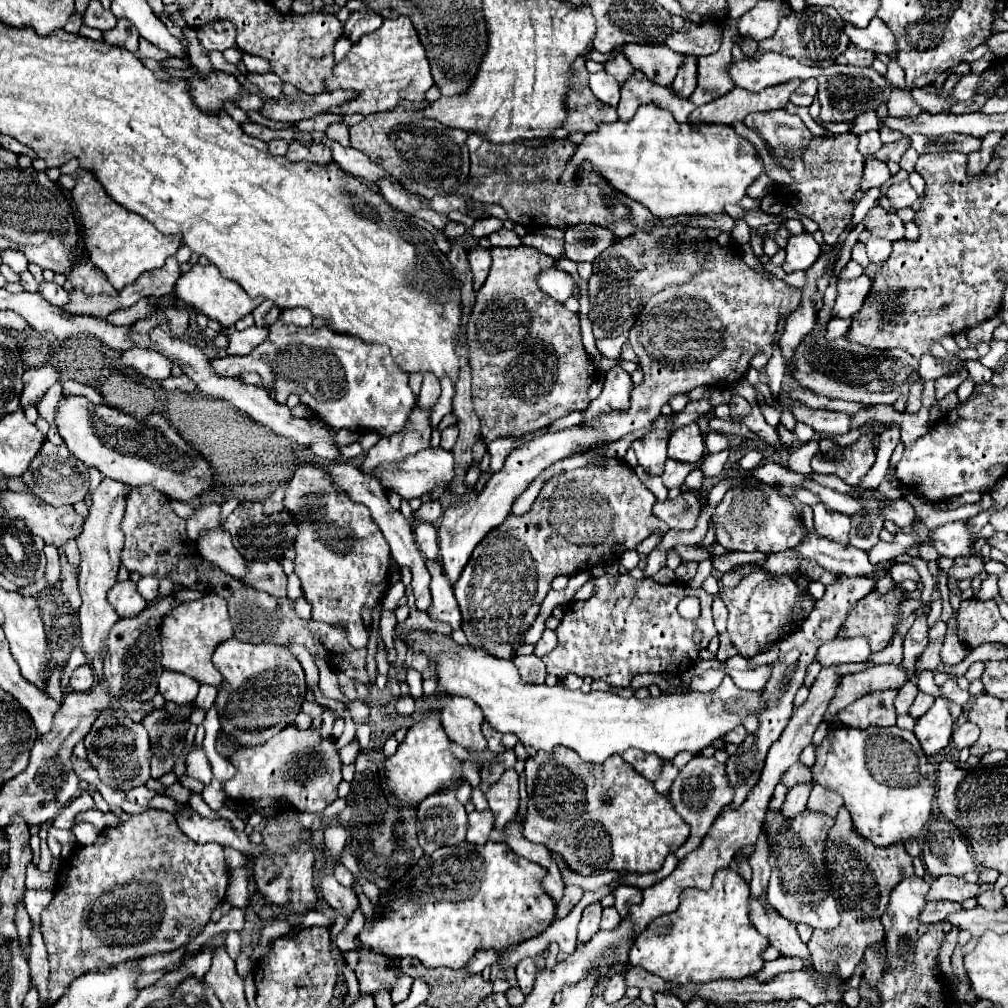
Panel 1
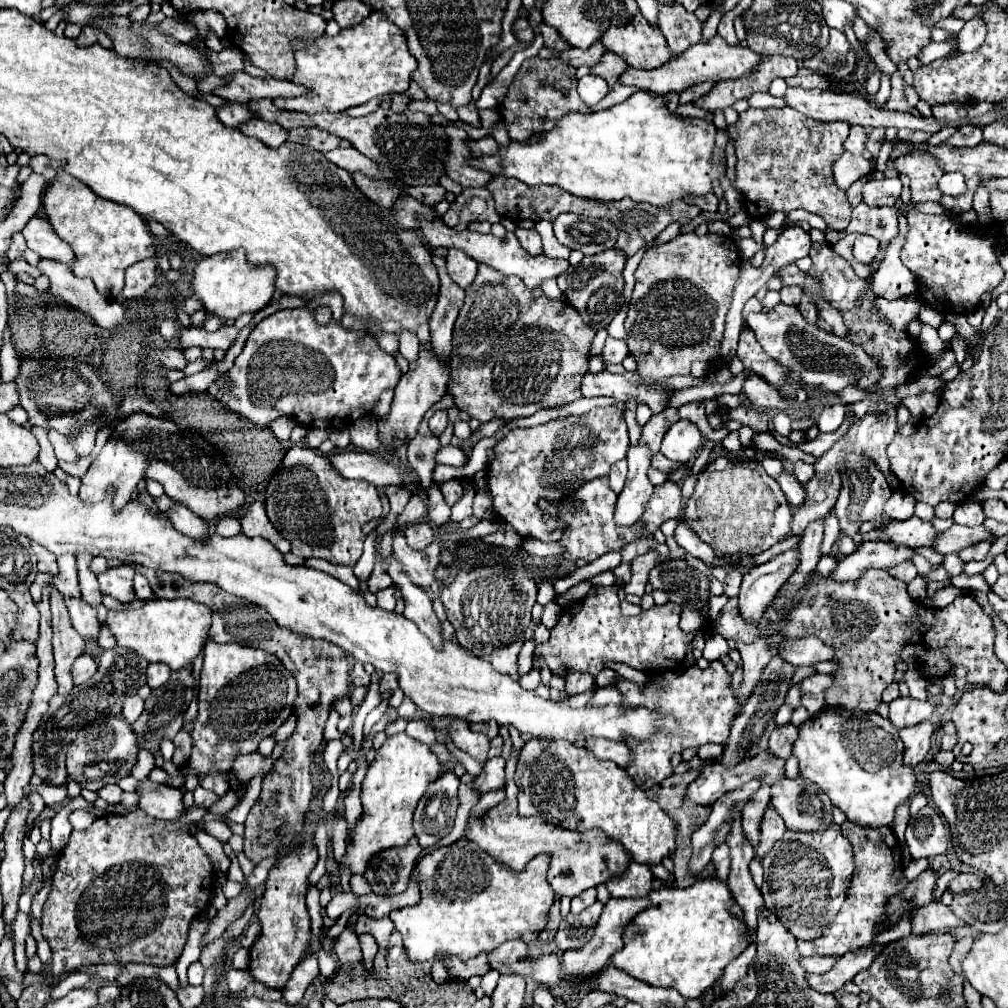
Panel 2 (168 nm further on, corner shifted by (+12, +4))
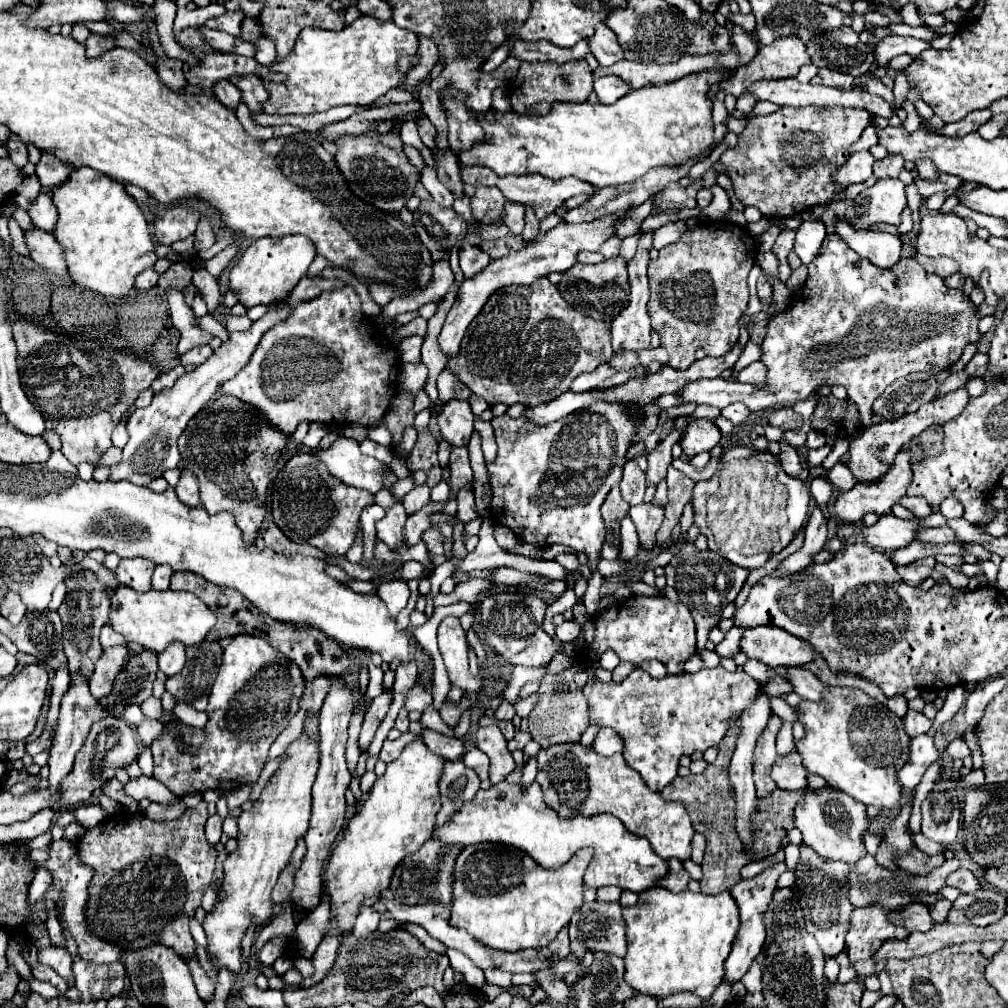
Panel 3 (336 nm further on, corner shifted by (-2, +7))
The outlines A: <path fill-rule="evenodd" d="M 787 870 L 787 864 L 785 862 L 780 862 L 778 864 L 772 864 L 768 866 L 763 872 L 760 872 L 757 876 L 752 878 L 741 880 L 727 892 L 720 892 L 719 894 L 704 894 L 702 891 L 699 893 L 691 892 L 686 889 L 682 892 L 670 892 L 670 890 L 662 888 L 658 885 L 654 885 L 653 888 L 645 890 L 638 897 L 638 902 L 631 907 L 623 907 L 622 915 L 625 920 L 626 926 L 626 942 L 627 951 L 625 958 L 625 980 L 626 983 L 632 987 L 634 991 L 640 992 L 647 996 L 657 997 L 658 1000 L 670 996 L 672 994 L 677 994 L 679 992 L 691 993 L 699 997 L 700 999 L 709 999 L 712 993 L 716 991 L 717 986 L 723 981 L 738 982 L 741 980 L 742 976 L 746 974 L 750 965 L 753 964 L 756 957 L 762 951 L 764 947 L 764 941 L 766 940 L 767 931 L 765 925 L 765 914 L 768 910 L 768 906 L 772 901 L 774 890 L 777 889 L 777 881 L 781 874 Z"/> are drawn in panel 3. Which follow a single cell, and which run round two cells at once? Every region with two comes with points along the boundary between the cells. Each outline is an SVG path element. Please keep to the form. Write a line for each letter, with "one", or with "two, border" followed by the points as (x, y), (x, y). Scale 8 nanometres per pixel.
A: two, border (729, 891), (738, 908), (739, 927), (731, 944), (729, 954), (723, 963), (723, 980)

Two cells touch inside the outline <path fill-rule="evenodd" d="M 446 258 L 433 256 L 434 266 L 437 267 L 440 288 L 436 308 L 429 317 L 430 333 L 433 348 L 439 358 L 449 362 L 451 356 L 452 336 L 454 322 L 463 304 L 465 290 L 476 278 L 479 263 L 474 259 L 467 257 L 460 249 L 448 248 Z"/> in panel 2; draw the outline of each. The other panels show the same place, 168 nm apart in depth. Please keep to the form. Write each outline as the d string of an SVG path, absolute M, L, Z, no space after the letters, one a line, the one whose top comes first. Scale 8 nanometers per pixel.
M448 248L447 252L445 259L448 276L459 288L466 290L476 278L479 263L467 257L460 249Z
M433 256L434 266L437 267L440 288L436 308L429 317L430 333L433 348L439 358L449 362L451 356L454 322L463 304L465 290L451 281L447 273L446 259Z

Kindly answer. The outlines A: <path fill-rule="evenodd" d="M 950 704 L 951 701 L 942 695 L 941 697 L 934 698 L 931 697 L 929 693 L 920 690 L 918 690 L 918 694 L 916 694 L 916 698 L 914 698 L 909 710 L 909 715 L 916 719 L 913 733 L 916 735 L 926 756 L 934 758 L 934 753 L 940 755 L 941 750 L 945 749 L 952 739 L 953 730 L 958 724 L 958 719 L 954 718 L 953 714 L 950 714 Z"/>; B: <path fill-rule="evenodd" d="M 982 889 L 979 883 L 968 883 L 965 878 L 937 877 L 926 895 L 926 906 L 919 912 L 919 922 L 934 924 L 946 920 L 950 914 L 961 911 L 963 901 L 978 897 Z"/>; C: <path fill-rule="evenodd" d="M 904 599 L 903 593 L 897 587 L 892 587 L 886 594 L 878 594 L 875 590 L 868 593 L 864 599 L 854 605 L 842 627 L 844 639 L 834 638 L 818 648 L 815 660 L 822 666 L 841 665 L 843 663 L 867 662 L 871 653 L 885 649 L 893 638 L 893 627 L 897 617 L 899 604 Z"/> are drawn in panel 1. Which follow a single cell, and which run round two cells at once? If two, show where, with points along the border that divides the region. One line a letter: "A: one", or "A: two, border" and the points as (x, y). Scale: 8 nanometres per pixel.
A: two, border (935, 698), (928, 710), (917, 720)
B: two, border (927, 902), (952, 900), (961, 904)
C: two, border (845, 638), (854, 636), (864, 637), (873, 651)

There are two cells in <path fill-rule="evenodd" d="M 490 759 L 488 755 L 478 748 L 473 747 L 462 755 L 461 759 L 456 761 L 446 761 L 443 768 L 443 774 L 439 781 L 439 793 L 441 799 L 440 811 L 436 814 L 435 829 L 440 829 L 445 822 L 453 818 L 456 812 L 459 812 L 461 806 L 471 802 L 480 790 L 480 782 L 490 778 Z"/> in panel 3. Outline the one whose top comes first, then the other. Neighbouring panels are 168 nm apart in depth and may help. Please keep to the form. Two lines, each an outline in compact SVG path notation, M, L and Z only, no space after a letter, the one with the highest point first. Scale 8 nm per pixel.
M473 747L469 751L462 755L461 759L465 763L465 766L474 770L478 774L480 781L484 781L490 778L490 759L488 755L483 753L478 748Z
M462 759L445 762L439 781L441 807L436 814L436 830L453 818L461 806L474 799L480 790L480 782L478 774L465 766Z

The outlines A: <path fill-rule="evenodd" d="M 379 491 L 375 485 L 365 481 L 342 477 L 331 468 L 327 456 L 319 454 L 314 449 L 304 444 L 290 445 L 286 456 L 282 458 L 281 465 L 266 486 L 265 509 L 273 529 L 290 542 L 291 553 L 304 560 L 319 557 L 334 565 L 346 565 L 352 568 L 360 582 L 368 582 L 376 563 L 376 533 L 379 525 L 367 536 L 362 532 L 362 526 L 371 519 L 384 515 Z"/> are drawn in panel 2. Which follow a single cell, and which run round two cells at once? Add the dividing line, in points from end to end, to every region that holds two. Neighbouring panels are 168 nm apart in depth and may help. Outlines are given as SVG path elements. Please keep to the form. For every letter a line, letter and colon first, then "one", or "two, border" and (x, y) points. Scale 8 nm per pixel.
A: two, border (365, 536), (363, 538), (361, 555), (352, 568)

